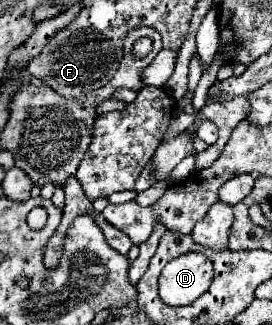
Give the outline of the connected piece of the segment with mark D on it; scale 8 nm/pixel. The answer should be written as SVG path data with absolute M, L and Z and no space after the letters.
M186 252L170 260L160 274L160 298L168 306L186 306L212 284L214 266L200 252Z

